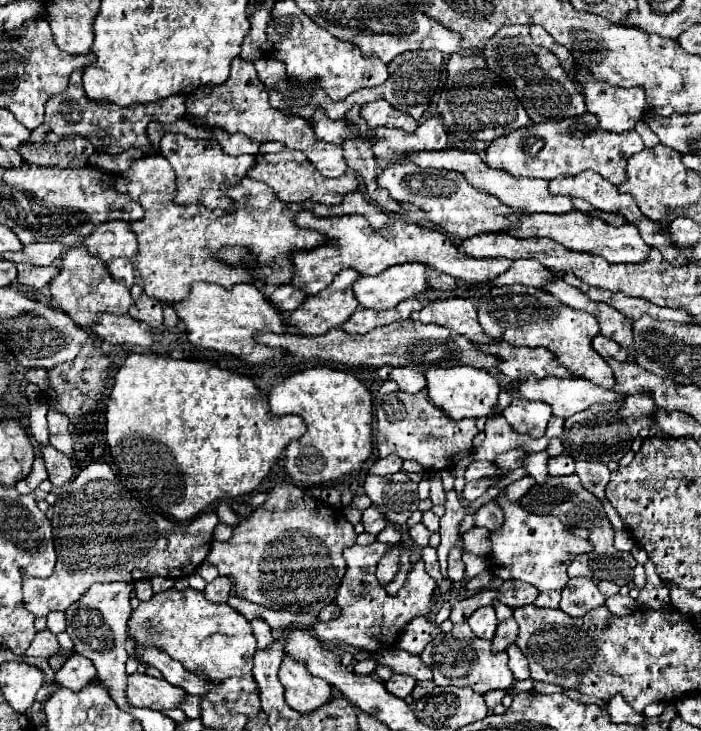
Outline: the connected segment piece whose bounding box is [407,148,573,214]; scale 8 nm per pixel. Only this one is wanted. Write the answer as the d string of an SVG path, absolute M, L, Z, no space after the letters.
M445 148L439 152L407 152L407 158L421 168L445 168L445 170L455 170L465 176L469 184L475 188L485 190L487 194L497 196L505 206L517 208L517 210L529 210L529 212L547 212L547 214L565 214L573 208L569 196L553 196L549 194L547 180L535 180L535 178L515 178L507 172L493 170L489 168L479 154L469 152L469 150L455 150L455 148Z

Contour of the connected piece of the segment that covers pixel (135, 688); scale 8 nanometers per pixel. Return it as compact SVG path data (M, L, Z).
M139 672L127 676L127 702L135 708L151 708L151 710L177 708L183 696L185 696L183 688L171 686L163 678L159 680Z

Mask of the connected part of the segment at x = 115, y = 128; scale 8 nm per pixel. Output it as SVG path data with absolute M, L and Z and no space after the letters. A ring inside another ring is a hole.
M75 70L71 74L71 84L67 86L67 92L63 96L51 96L47 100L45 108L45 122L51 126L51 130L57 136L83 136L87 138L97 152L107 152L107 154L121 154L131 146L137 148L147 148L147 124L157 120L157 122L175 122L183 118L185 114L185 96L169 96L163 98L155 104L135 104L129 108L121 108L115 104L99 104L91 102L81 86L81 74L83 70Z

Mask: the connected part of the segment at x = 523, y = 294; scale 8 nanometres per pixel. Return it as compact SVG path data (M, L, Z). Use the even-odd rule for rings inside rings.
M501 286L491 288L485 298L479 300L479 324L493 340L503 340L515 346L545 346L553 352L557 362L575 378L587 378L603 388L613 388L613 372L609 364L591 348L591 340L599 334L597 320L583 310L567 308L555 296L545 294L541 288Z

